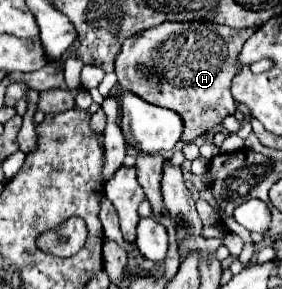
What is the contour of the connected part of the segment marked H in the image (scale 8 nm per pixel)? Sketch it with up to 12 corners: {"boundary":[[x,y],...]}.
{"boundary":[[163,22],[123,42],[119,86],[191,142],[237,112],[257,28]]}

